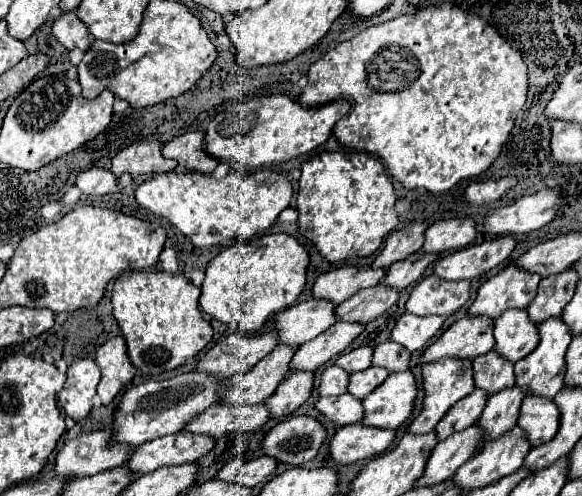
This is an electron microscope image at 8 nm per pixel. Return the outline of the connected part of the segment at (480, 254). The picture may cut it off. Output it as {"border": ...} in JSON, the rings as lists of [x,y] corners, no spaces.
{"border":[[[502,236],[502,240],[486,240],[472,244],[444,256],[434,264],[434,274],[444,280],[474,280],[494,266],[502,264],[516,246],[514,236]]]}

